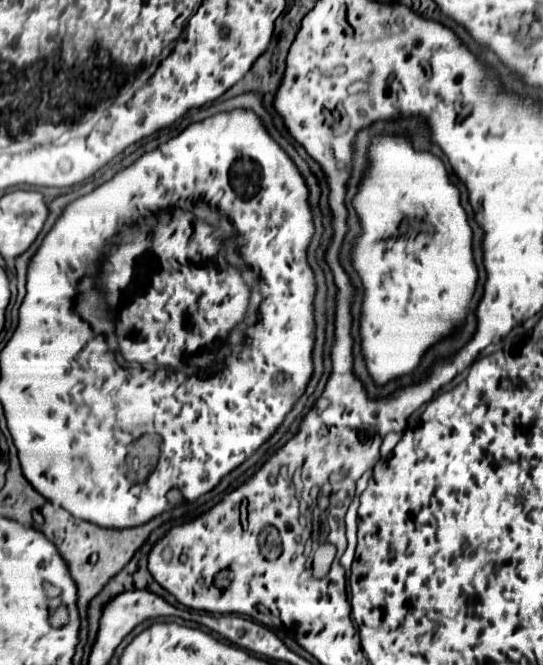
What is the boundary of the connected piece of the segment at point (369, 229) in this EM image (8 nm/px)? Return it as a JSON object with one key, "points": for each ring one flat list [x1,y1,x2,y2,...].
{"points":[[393,135,375,137,371,147,369,147,369,157,371,157,371,165,367,169,367,175,365,175,361,187,359,187,359,193,353,199,357,215,363,221,363,235,357,239,355,249,353,249,353,265,355,265,357,273,361,275,363,289,365,289,363,313,361,313,361,347,363,347,363,355,367,359,367,369,369,369,371,377,379,385,383,385,389,379,395,379,395,377,401,377,405,373,411,373,419,365,419,359,423,357,427,347,431,347,441,337,447,337,457,325,463,323,465,309,469,307,471,295,475,291,477,267,473,263,473,253,471,253,471,227,469,227,467,215,465,215,465,211,463,211,463,207,459,203,459,189,449,181,447,171,443,171,441,159,431,155,431,153,425,153,425,151,415,151,405,137,393,137]]}

